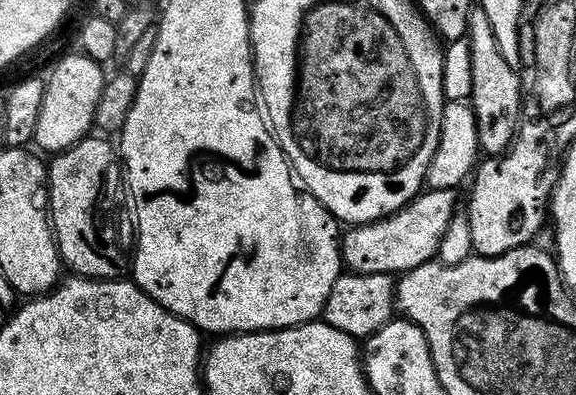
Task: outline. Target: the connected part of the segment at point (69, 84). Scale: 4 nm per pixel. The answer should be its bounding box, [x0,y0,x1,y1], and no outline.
[33,51,104,154]

